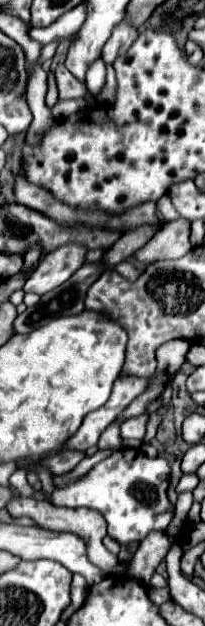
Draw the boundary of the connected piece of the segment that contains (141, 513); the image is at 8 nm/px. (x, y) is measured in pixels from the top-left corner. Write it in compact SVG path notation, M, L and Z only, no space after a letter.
M121 448L93 466L81 480L67 484L65 488L55 488L51 500L55 506L71 508L71 504L77 504L99 510L109 524L109 536L119 544L129 544L133 540L141 542L153 530L167 532L173 520L171 502L167 498L169 480L171 468L165 458L149 458L137 448Z

